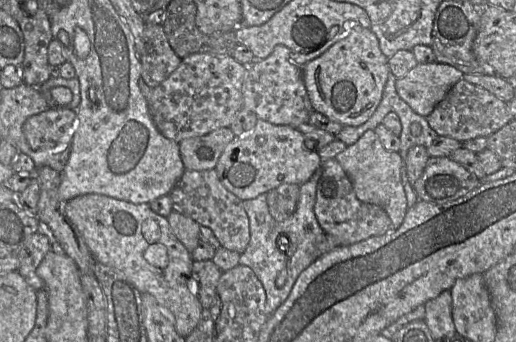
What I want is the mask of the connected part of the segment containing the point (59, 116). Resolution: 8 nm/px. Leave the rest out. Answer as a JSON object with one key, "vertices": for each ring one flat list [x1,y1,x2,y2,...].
{"vertices":[[56,107,28,118,23,132,33,150,62,152,71,145,77,125,74,111]]}

